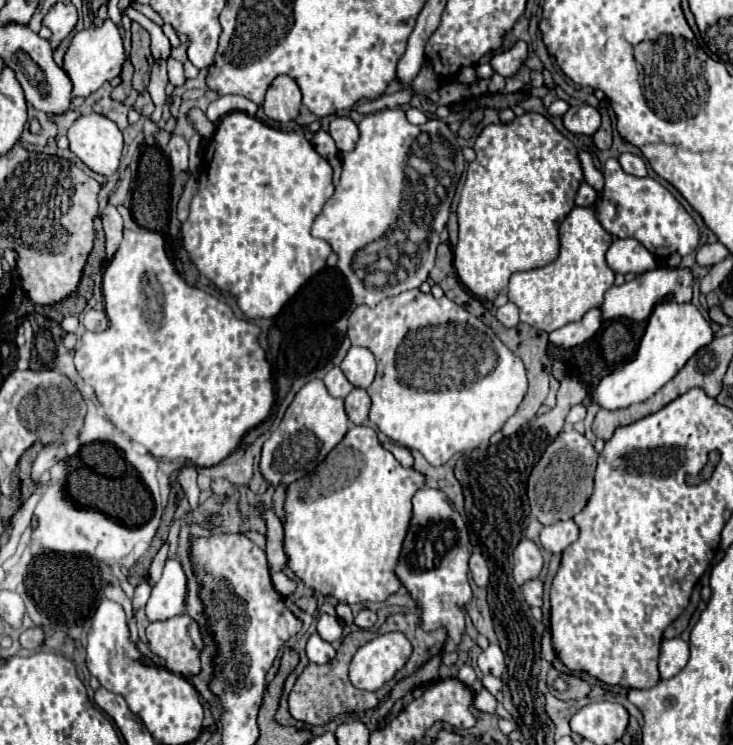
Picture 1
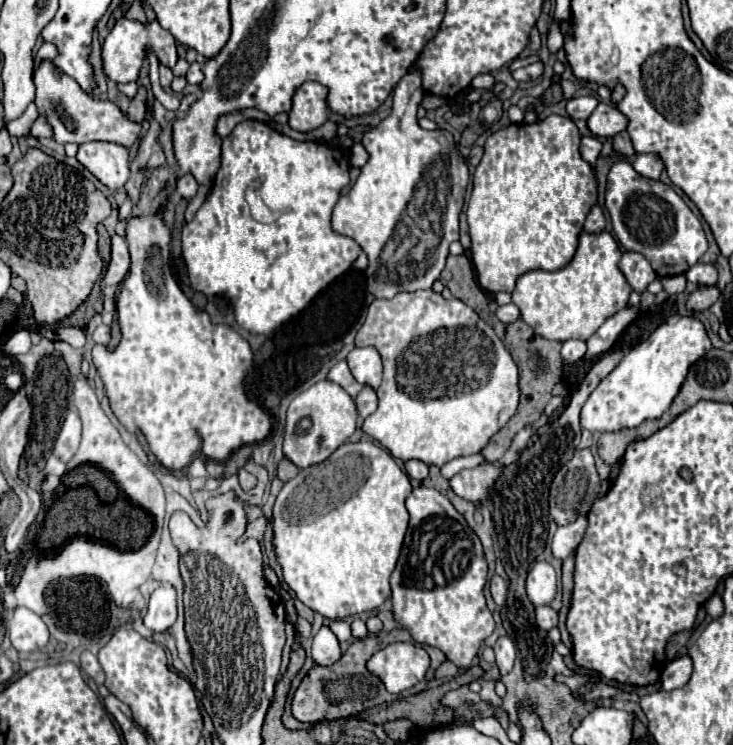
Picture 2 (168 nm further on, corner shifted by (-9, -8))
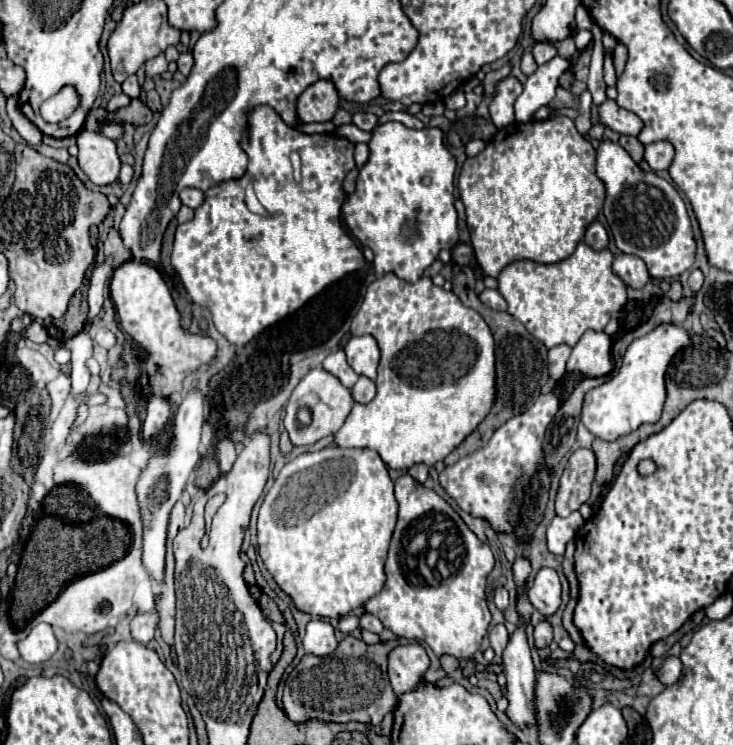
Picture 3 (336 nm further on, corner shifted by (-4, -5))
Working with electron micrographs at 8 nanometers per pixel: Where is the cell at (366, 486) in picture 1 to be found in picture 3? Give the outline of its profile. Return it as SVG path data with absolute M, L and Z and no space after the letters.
M327 446L327 448L319 450L319 452L301 454L301 456L297 456L295 460L291 460L291 462L287 462L283 466L283 470L279 472L277 480L273 482L273 486L267 492L267 496L265 496L263 504L261 504L261 510L259 510L257 550L259 550L259 556L261 556L263 564L265 564L265 568L269 570L269 574L275 578L275 582L281 586L281 590L291 596L291 600L295 602L295 606L301 612L335 620L335 618L347 616L349 612L355 612L357 608L365 606L365 602L369 598L373 598L375 594L379 594L381 588L385 586L385 558L387 558L391 534L395 530L395 522L397 522L397 500L395 500L395 494L393 494L393 480L389 476L389 468L381 460L381 456L375 450L369 450L369 448L341 450L339 446Z

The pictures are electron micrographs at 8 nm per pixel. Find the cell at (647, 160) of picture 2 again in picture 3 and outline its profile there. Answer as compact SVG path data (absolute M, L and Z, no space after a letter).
M655 142L645 146L645 162L657 172L667 170L673 160L673 146L669 142Z

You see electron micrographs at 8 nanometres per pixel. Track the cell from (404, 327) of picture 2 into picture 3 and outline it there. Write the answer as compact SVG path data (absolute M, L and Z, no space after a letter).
M385 274L381 280L375 280L369 288L367 288L367 294L365 294L365 300L359 308L359 312L355 314L353 322L351 322L351 334L353 336L365 336L365 334L371 334L377 344L379 344L379 350L381 350L381 362L379 362L379 370L377 370L377 396L369 402L369 404L353 404L353 410L351 414L347 416L345 424L341 426L341 430L335 434L335 442L337 446L341 448L349 448L349 446L355 446L355 448L371 448L375 452L379 452L379 456L383 458L383 462L389 466L389 468L411 468L413 464L427 464L427 466L433 466L435 462L439 460L445 460L445 456L449 456L469 434L473 434L473 430L485 420L485 416L489 414L489 410L493 408L493 398L497 396L497 390L495 390L495 344L493 344L493 336L491 336L491 330L489 326L485 324L485 320L473 310L473 308L467 308L453 292L445 292L443 288L435 286L431 282L429 276L423 276L419 282L415 284L409 284L409 282L403 282L399 280L395 274Z

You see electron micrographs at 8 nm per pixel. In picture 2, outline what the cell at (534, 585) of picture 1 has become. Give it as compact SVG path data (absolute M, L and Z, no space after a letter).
M550 605L536 607L536 623L538 623L538 627L542 631L550 631L552 627L558 625L558 615L556 615L556 611Z

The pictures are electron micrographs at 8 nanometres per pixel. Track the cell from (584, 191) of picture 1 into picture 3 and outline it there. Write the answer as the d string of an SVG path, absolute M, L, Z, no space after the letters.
M595 220L595 222L591 222L591 224L587 226L587 232L585 232L583 242L589 244L593 250L603 250L603 248L607 248L607 242L609 242L607 230L603 228L603 224L601 224L599 220Z

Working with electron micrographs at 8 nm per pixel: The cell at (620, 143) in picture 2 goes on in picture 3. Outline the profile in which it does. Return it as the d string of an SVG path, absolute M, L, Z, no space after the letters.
M621 134L621 136L619 136L619 144L629 152L629 156L631 156L635 162L641 162L641 160L643 160L643 144L641 144L635 136L625 136L625 134Z

